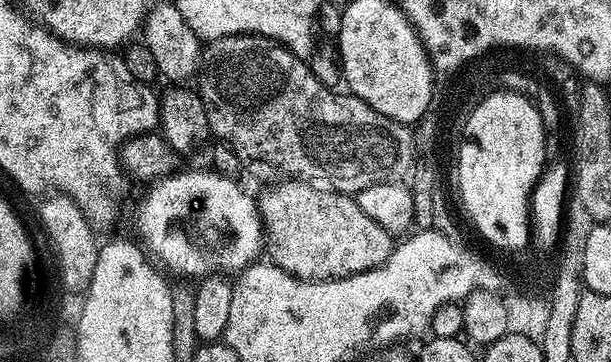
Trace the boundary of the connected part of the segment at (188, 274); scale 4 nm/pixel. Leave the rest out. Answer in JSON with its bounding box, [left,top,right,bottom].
[137,169,263,280]

